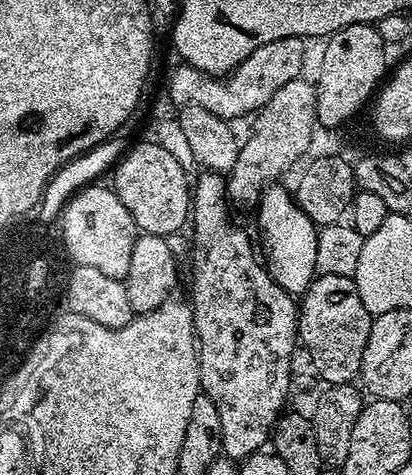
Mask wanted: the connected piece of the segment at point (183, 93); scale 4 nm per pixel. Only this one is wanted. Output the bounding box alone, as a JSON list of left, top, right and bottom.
[168,36,305,122]

